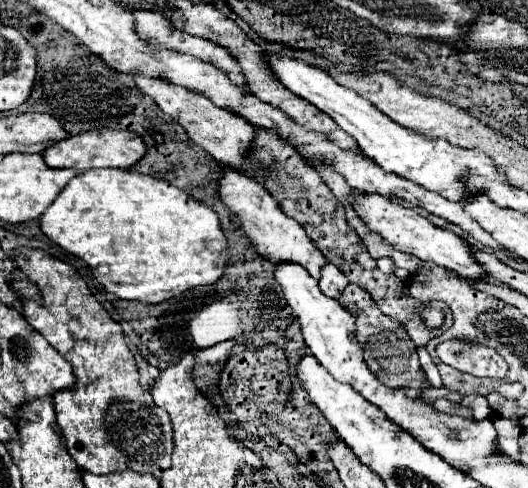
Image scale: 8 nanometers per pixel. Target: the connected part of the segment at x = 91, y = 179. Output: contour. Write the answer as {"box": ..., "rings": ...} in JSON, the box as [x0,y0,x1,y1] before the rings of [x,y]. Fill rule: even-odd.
{"box":[40,169,228,303],"rings":[[[128,169],[84,171],[56,197],[56,203],[40,217],[40,227],[48,239],[68,253],[84,259],[98,283],[120,299],[162,303],[188,289],[216,283],[228,265],[228,239],[216,211],[196,201],[164,179]]]}

